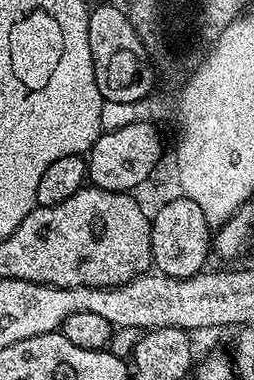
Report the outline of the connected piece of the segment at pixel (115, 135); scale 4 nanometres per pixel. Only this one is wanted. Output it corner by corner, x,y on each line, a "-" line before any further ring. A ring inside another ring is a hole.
142,121
103,132
88,153
89,183
93,187
113,192
130,192
149,180
156,162
160,162
164,155
162,136
156,125
151,121

